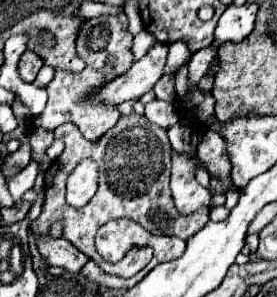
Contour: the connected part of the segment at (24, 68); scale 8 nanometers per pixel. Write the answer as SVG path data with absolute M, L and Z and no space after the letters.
M26 50L22 56L20 56L20 62L18 62L18 70L20 70L20 78L24 82L34 82L38 70L42 68L42 58L30 50Z

